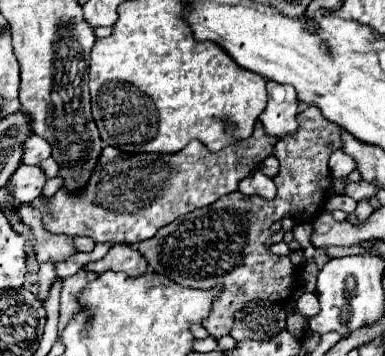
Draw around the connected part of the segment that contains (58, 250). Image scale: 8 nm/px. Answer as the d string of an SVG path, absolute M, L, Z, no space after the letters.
M26 204L24 208L18 208L18 214L22 216L24 224L28 224L34 232L34 254L38 262L62 262L76 254L74 242L70 236L58 236L50 234L48 230L42 228L40 220L36 220L36 208Z

